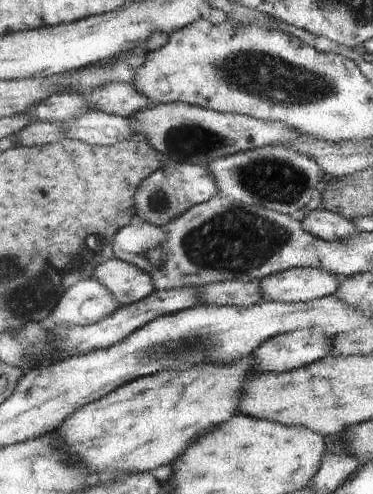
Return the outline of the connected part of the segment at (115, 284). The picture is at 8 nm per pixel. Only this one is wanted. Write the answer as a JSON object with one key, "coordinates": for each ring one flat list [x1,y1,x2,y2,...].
{"coordinates":[[114,258,100,264,94,279,106,286,119,301,119,305,129,306,150,297,156,290,154,278,136,264]]}

